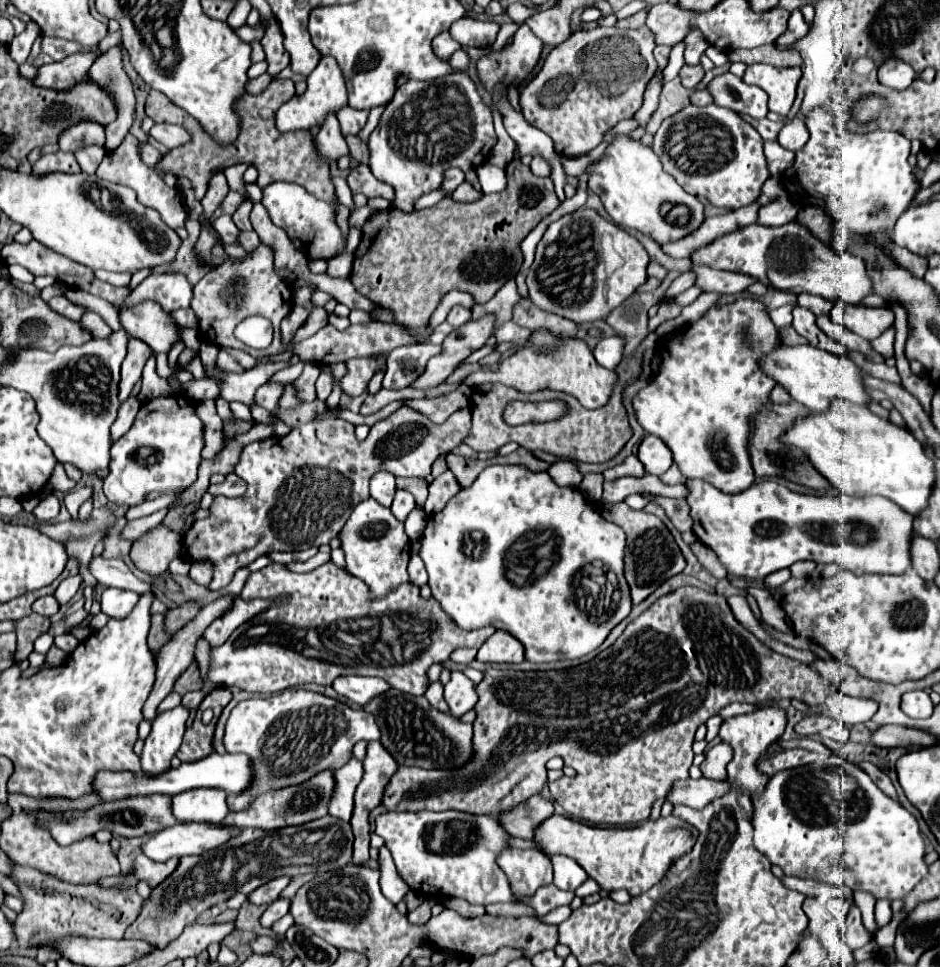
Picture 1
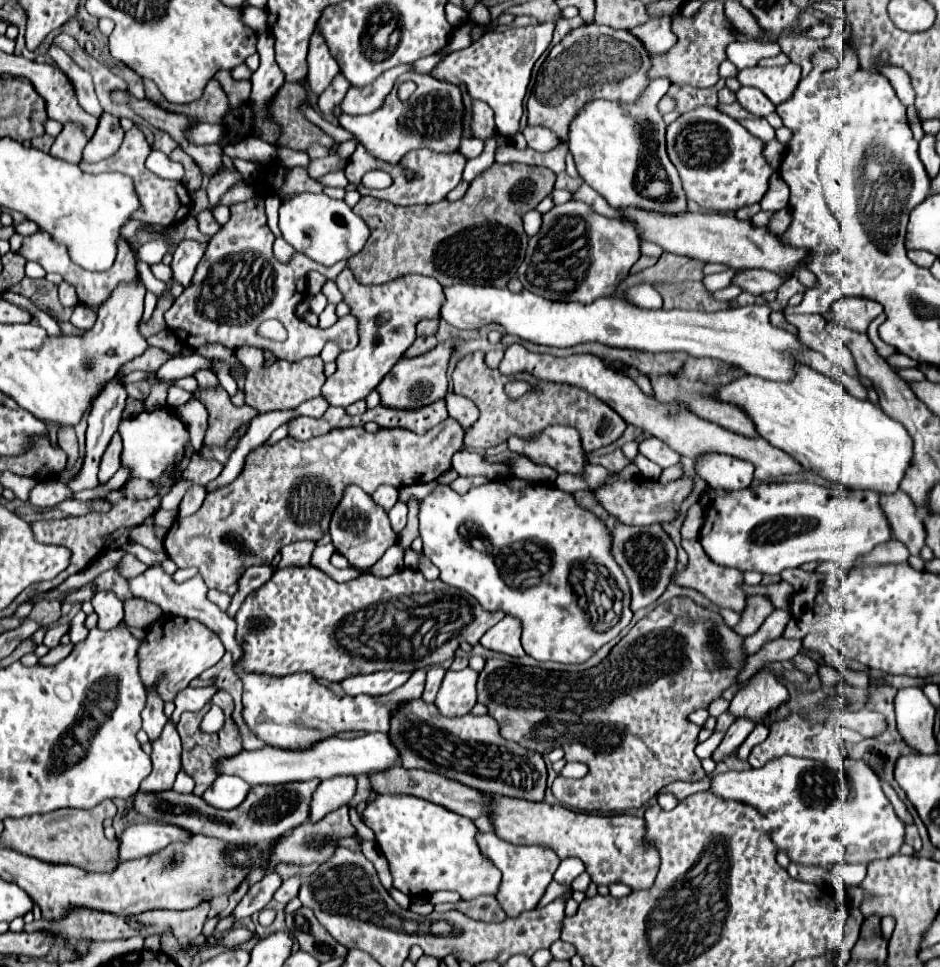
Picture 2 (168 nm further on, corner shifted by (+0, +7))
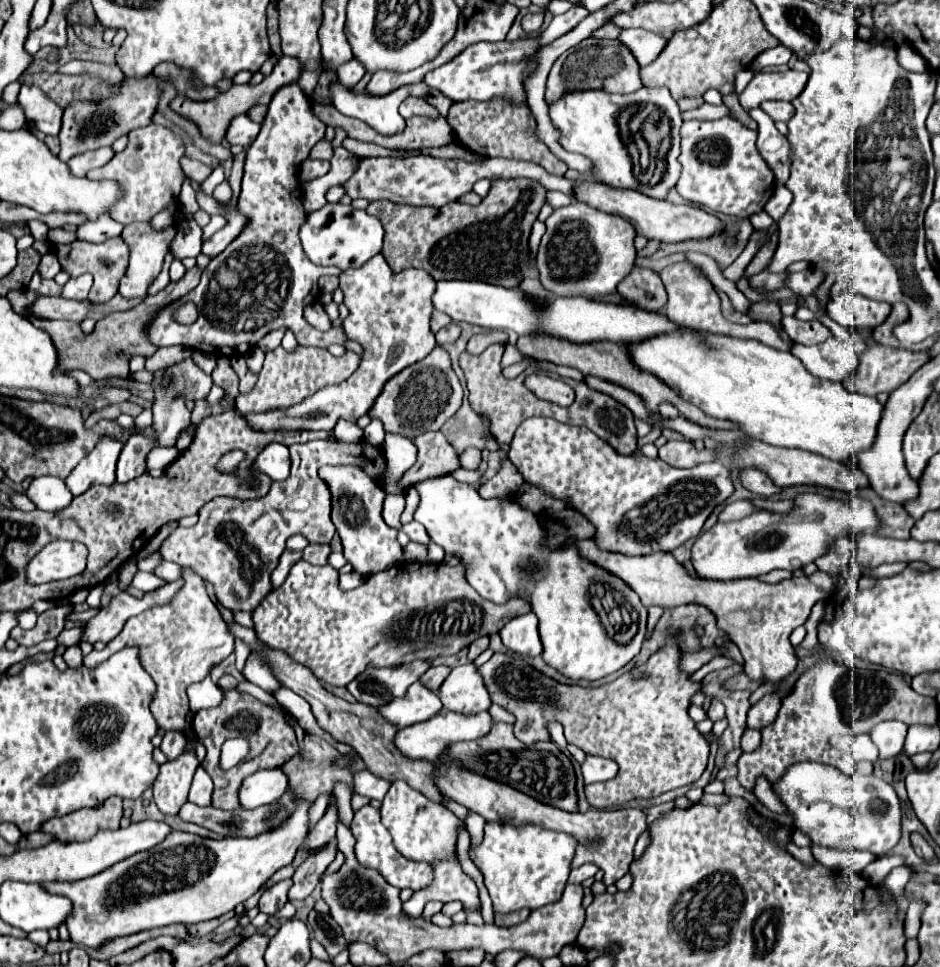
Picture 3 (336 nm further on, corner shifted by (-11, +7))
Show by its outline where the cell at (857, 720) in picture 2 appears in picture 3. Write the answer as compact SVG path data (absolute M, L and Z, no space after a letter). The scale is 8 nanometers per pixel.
M890 720L890 722L880 722L878 726L874 726L870 732L870 738L880 750L878 758L880 760L896 758L904 748L906 734L908 734L908 726L904 722Z

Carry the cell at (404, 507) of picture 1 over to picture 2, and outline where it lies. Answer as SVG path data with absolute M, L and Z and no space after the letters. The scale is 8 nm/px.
M397 500L397 504L389 510L389 520L395 532L401 532L407 524L407 504L403 500Z

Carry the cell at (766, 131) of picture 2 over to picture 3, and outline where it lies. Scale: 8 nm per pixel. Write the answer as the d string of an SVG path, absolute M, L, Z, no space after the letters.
M702 104L700 108L696 110L690 110L690 112L682 112L682 120L716 120L716 118L722 118L722 116L730 116L728 108L724 106L710 106L710 104Z

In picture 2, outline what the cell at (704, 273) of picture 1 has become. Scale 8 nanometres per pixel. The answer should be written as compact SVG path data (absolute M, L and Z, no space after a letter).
M741 270L735 274L731 284L737 284L741 290L747 290L747 292L759 296L763 292L777 290L783 282L785 282L785 278L781 278L769 270Z

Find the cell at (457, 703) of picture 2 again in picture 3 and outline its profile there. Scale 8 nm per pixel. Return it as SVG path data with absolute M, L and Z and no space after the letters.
M474 664L452 668L450 676L440 686L440 700L444 710L460 714L480 714L492 706L492 700Z

